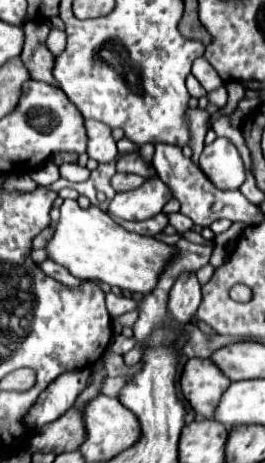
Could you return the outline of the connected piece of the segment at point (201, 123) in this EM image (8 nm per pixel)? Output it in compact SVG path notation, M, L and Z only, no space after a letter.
M188 110L188 122L190 122L190 132L192 132L192 142L190 148L194 150L192 160L198 162L200 150L204 148L204 136L208 132L208 124L210 124L210 114L206 110Z

